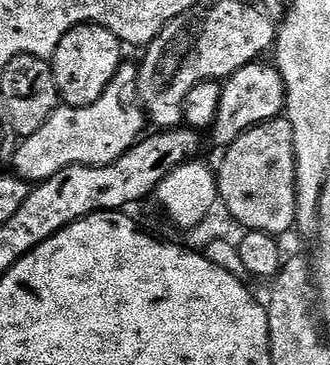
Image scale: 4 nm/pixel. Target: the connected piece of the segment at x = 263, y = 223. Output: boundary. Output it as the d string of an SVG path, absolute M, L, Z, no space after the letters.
M288 119L264 121L251 127L224 150L221 166L216 166L220 204L245 231L282 235L297 223L295 147Z

